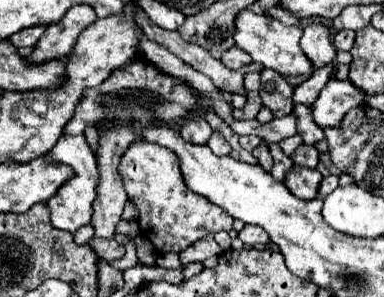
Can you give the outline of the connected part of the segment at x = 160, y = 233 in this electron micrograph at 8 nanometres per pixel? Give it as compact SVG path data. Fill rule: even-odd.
M147 141L131 143L121 159L119 171L131 203L139 209L139 227L159 253L179 253L209 233L231 231L231 215L227 215L221 207L211 205L209 199L203 199L203 195L191 193L191 189L183 183L179 159L175 159L175 153L165 147Z

